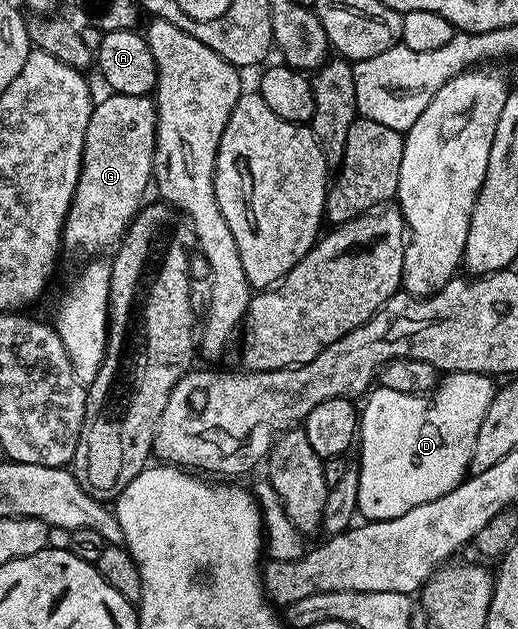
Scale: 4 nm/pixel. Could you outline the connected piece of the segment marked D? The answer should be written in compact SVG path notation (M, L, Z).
M449 372L438 381L430 398L382 386L376 387L376 392L372 391L366 397L367 405L363 412L361 408L357 420L359 489L355 492L355 500L359 503L359 512L364 521L392 520L405 514L411 507L427 503L462 483L469 472L477 430L497 391L496 385L491 384L494 384L492 377L479 372Z

